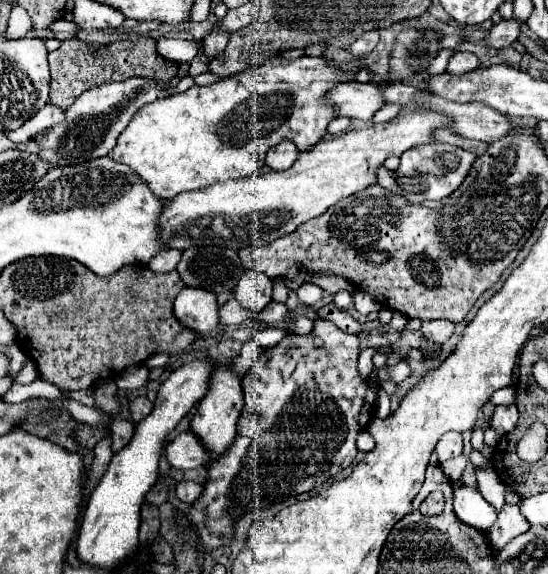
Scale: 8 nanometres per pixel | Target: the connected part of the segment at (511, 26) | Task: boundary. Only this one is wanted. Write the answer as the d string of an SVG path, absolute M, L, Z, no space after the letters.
M503 19L501 23L493 25L485 39L483 39L483 45L485 47L493 47L493 49L503 49L503 47L509 47L517 37L519 37L519 21L517 19Z

